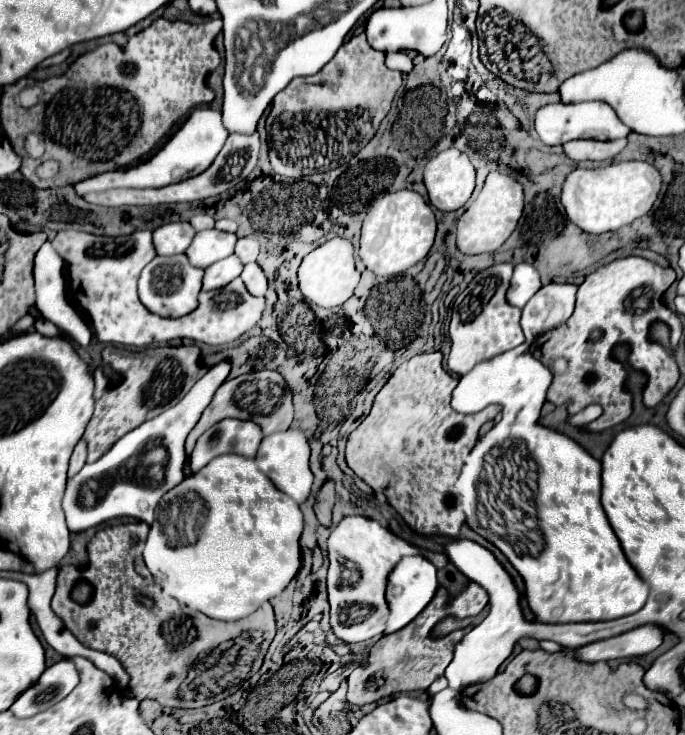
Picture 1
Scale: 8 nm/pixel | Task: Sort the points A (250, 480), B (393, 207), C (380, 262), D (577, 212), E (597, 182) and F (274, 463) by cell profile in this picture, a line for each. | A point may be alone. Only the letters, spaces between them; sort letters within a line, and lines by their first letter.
A
B C
D E
F

